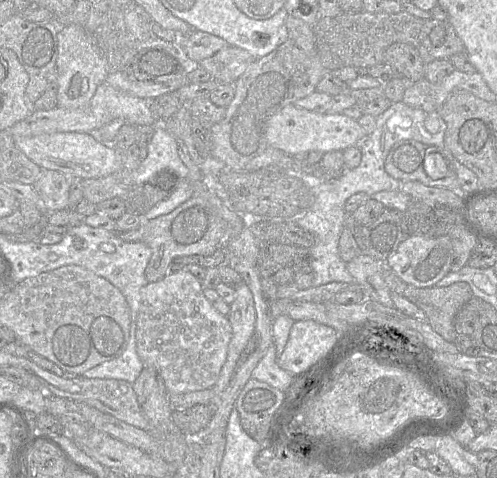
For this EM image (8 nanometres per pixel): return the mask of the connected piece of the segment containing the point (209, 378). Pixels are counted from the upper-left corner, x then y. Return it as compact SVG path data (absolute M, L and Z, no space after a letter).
M180 270L169 271L162 279L148 282L140 291L137 316L137 352L144 366L153 367L162 377L169 393L186 393L212 388L227 359L232 327L227 316L221 314L205 297L203 284L193 274Z

